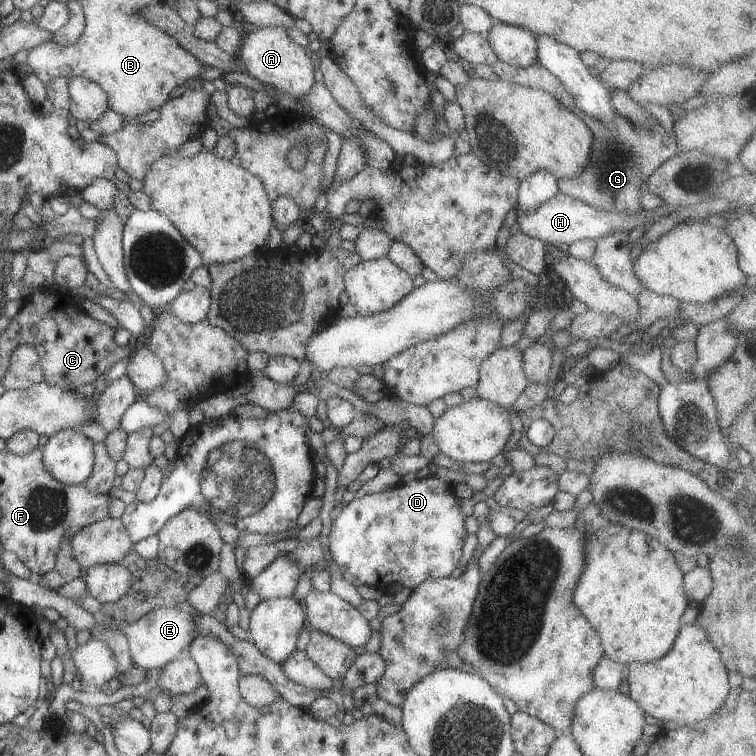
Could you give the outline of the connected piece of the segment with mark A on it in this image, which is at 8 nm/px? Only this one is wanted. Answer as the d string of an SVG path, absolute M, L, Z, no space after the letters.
M266 26L246 32L238 50L242 70L251 78L267 84L293 98L300 99L313 86L313 60L281 27Z

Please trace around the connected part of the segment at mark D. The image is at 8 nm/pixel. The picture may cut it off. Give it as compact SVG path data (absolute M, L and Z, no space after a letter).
M432 474L410 482L400 481L382 492L351 499L335 520L331 520L328 534L331 560L339 566L342 577L348 583L353 586L375 586L382 593L395 582L411 589L426 578L447 577L451 570L459 566L457 562L461 547L468 535L463 525L464 516L459 511L459 501L454 493L454 485L442 482Z

